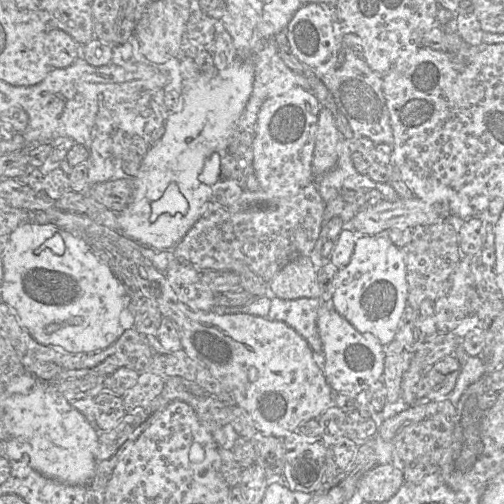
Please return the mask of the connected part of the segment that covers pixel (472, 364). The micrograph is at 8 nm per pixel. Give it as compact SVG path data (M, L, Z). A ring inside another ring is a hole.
M462 342L457 346L453 355L460 362L461 369L455 387L448 395L448 399L453 404L457 404L465 390L485 374L485 365L479 355L468 355Z

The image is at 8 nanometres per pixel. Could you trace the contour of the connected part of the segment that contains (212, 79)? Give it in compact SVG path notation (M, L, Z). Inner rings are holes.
M238 53L238 61L216 73L200 72L194 60L181 60L183 108L165 120L165 132L158 142L150 145L134 178L134 193L129 205L118 213L119 231L125 236L157 251L172 250L202 216L212 200L212 185L221 173L220 155L230 143L254 84L253 63Z

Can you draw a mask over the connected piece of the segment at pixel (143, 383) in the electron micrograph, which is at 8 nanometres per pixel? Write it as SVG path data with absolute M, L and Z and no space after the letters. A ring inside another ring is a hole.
M140 373L136 384L122 396L126 412L144 408L160 396L165 380L165 378L155 373Z

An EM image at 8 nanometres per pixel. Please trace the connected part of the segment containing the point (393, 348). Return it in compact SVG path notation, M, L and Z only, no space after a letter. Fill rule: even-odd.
M395 338L385 346L385 361L382 380L386 388L387 403L400 399L403 374L410 367L410 357L404 346Z

